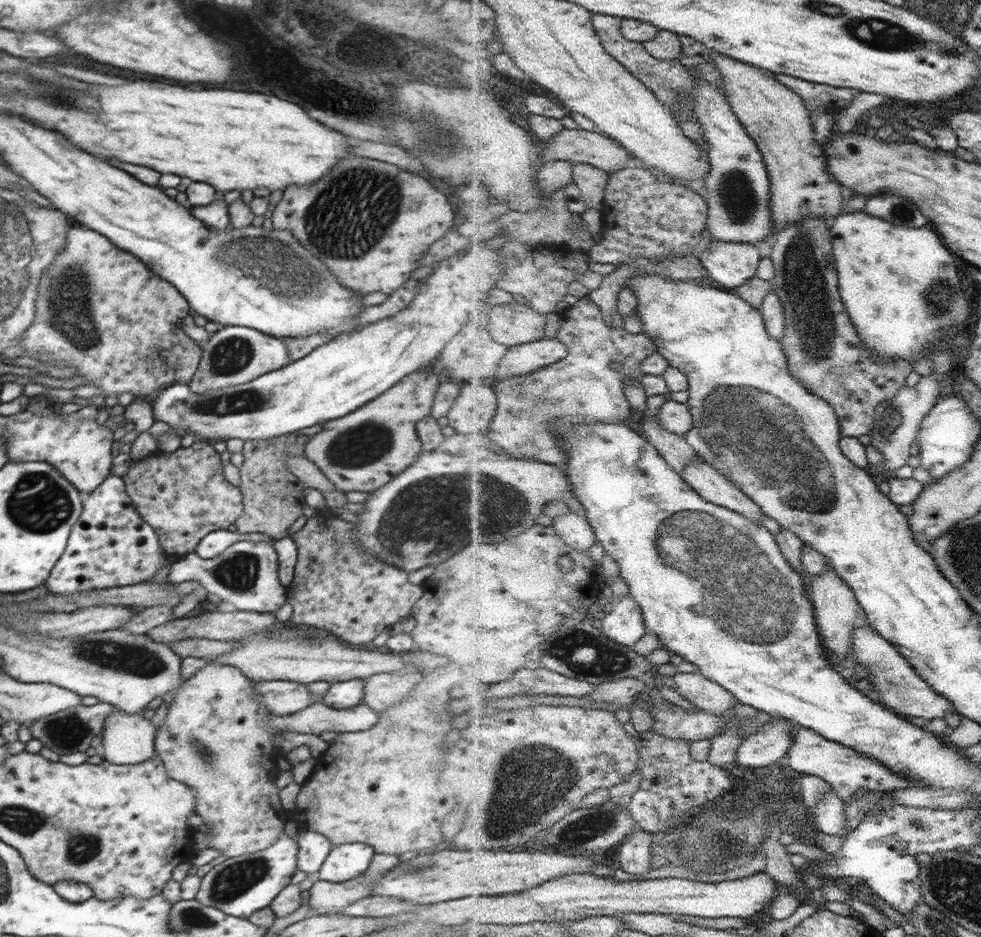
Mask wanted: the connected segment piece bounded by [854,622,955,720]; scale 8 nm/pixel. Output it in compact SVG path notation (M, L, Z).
M867 623L855 630L855 652L858 662L865 664L869 670L868 681L880 692L884 704L900 712L902 716L920 717L926 720L944 719L948 713L955 710L953 702L944 695L938 694L917 673L915 666L905 654L872 624Z

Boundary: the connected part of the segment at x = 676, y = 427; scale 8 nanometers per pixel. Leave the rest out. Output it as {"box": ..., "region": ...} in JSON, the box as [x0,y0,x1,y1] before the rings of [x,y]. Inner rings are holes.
{"box":[656,398,695,436],"region":[[[669,398],[656,412],[664,428],[679,435],[687,436],[695,427],[695,416],[690,403],[681,403]]]}

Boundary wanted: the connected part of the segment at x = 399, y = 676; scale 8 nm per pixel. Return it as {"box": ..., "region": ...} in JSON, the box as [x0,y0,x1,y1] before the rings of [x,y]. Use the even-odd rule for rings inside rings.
{"box":[363,671,422,714],"region":[[[405,671],[369,676],[365,679],[363,700],[380,714],[406,698],[422,677],[420,674],[414,675]]]}

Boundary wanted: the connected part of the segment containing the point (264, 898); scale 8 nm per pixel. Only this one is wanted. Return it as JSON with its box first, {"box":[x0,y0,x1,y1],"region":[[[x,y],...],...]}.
{"box":[195,831,298,919],"region":[[[284,831],[266,850],[228,858],[222,864],[216,864],[201,878],[201,887],[195,899],[224,914],[247,919],[256,910],[267,907],[283,888],[291,884],[291,878],[298,870],[296,855],[298,843]]]}

